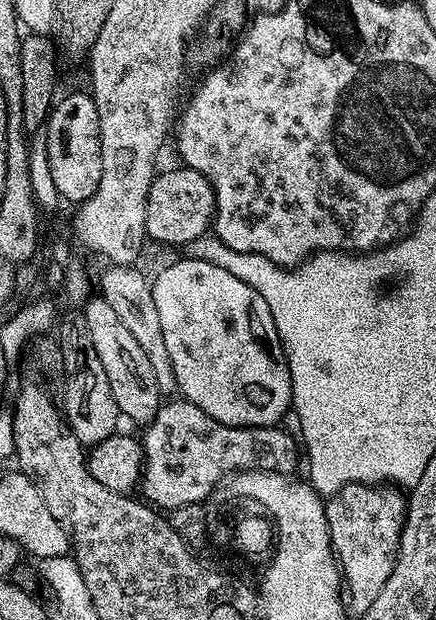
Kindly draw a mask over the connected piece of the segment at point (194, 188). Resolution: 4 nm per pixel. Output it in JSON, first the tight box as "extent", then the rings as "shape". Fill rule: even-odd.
{"extent":[146,165,214,245],"shape":[[[185,165],[155,174],[146,202],[146,238],[158,243],[185,245],[211,230],[214,218],[214,190],[210,178]]]}

